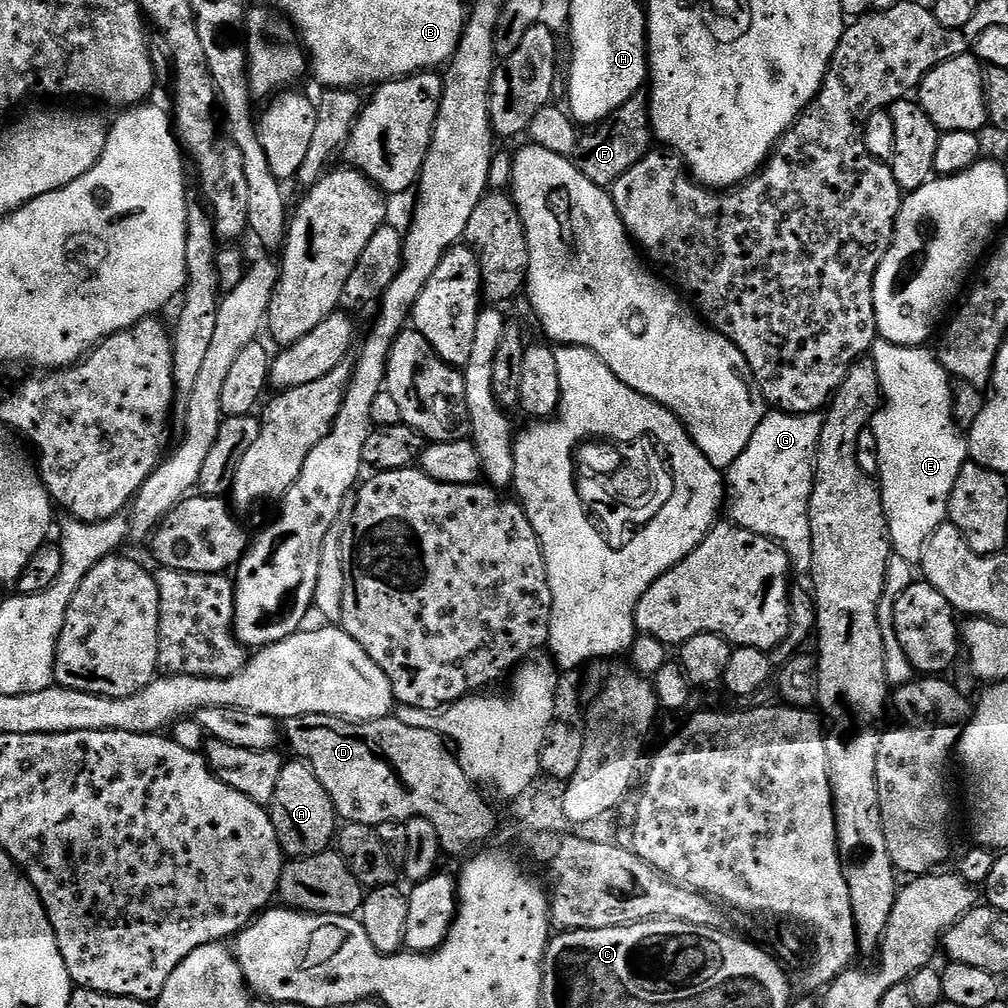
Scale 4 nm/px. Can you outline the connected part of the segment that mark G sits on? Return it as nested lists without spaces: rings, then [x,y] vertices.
[[[765,411],[746,450],[742,450],[742,454],[738,454],[738,458],[726,470],[726,512],[732,515],[731,523],[737,528],[745,528],[754,534],[762,534],[762,538],[776,541],[787,554],[791,567],[804,574],[811,573],[814,562],[808,503],[816,477],[816,447],[823,425],[820,412],[795,416],[789,412]]]

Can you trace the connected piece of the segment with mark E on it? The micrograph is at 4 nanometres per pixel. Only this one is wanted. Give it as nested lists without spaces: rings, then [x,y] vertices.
[[[877,338],[870,353],[870,359],[876,364],[882,393],[880,410],[870,425],[874,438],[878,438],[880,497],[884,500],[893,553],[911,562],[919,561],[924,552],[924,543],[932,537],[934,530],[938,530],[940,524],[947,521],[954,482],[958,482],[962,466],[970,460],[965,433],[952,417],[950,393],[953,381],[941,366],[937,353],[928,350],[924,346],[898,346],[889,340]]]

